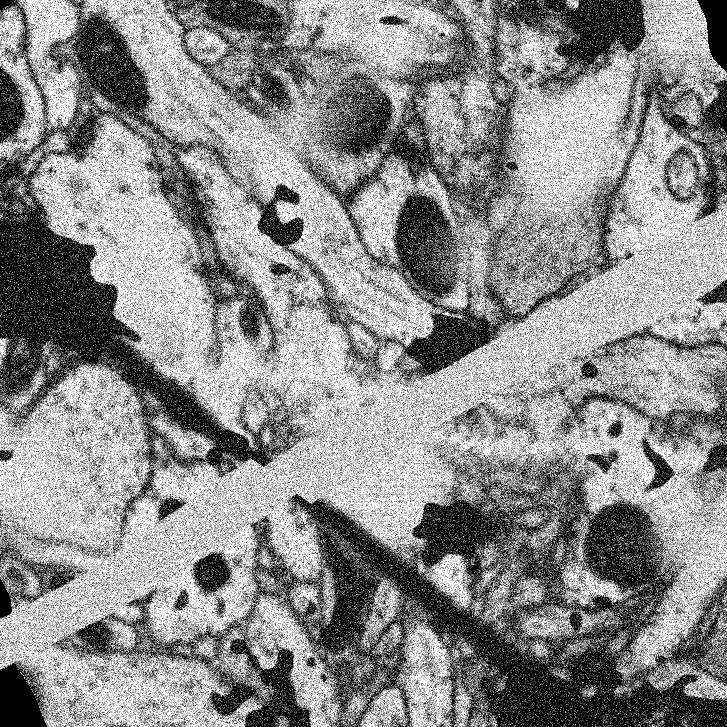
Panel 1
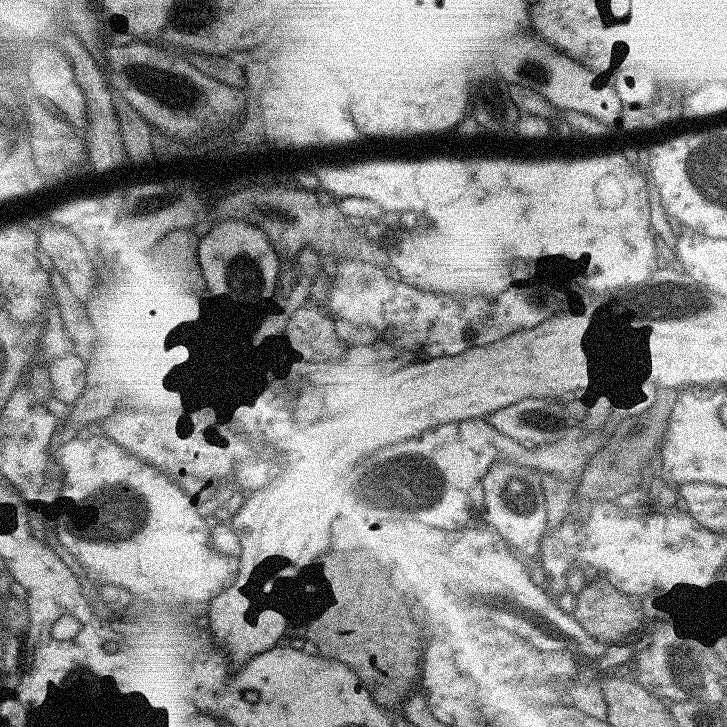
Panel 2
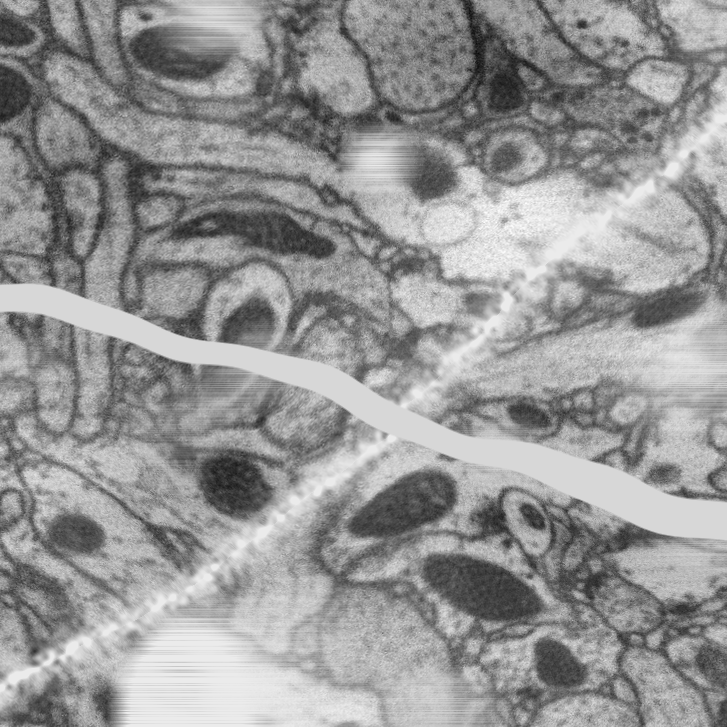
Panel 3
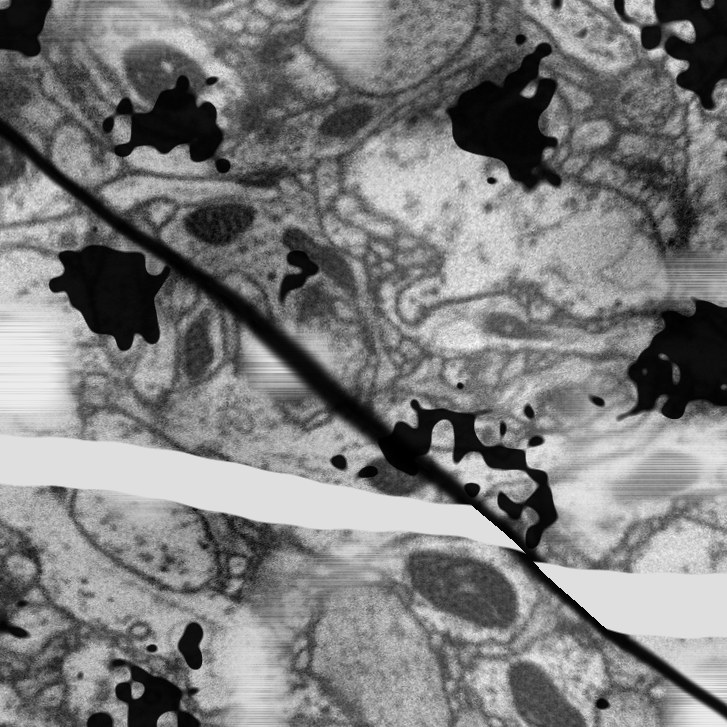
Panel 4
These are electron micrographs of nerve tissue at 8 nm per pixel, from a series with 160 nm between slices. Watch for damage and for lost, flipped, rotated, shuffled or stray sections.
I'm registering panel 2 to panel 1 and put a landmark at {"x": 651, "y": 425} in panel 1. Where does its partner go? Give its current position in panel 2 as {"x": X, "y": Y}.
{"x": 201, "y": 609}

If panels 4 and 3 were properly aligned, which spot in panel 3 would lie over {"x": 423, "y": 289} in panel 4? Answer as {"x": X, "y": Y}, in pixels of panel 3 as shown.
{"x": 425, "y": 278}

